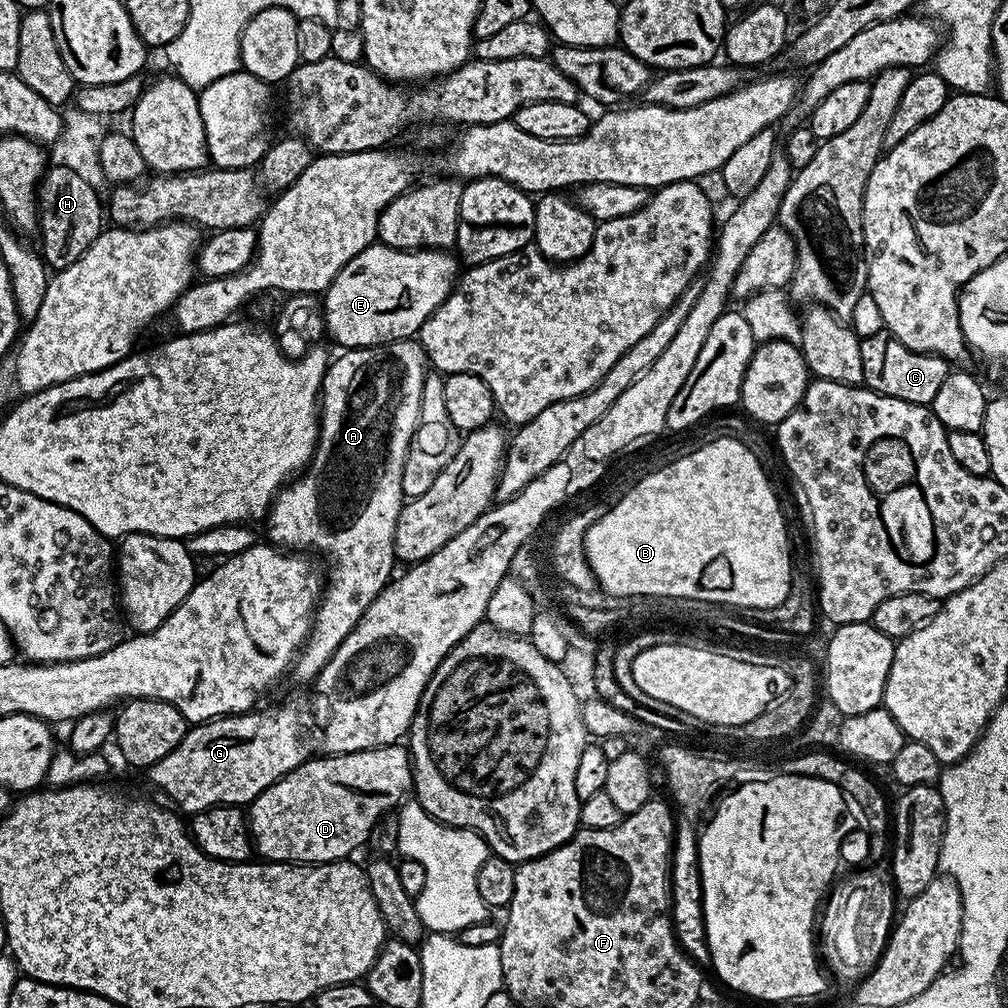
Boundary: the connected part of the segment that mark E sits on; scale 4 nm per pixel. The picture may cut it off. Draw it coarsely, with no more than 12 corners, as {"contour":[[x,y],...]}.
{"contour":[[362,250],[323,293],[341,349],[415,337],[457,279],[448,250]]}

